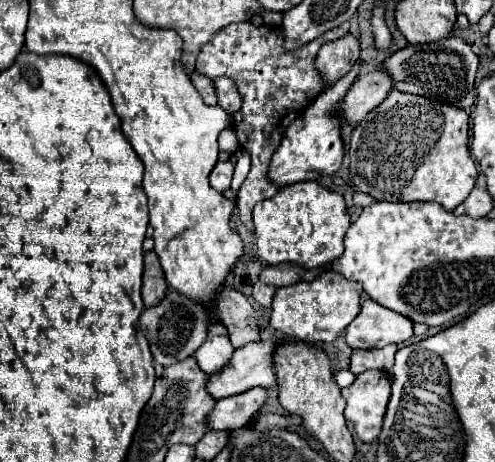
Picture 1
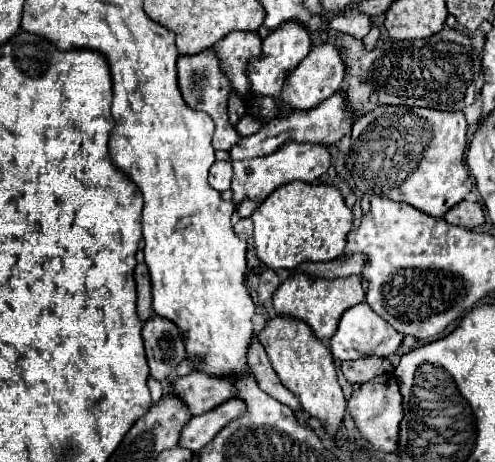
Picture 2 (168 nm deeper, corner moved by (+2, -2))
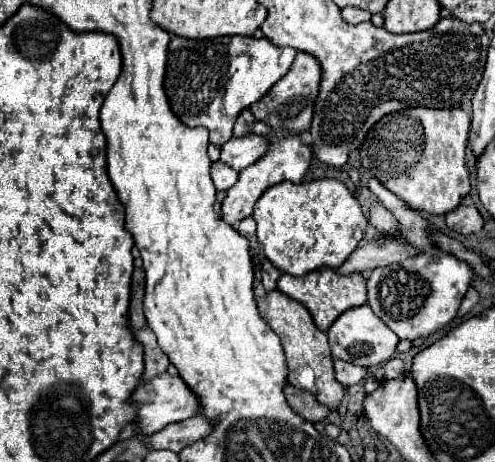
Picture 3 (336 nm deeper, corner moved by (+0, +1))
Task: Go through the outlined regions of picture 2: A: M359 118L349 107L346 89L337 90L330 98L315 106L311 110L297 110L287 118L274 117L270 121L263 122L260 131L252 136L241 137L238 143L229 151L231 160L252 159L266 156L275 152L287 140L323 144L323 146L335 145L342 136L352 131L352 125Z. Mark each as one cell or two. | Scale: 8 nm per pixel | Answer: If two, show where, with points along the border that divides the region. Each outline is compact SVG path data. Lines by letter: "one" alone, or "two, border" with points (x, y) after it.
A: one

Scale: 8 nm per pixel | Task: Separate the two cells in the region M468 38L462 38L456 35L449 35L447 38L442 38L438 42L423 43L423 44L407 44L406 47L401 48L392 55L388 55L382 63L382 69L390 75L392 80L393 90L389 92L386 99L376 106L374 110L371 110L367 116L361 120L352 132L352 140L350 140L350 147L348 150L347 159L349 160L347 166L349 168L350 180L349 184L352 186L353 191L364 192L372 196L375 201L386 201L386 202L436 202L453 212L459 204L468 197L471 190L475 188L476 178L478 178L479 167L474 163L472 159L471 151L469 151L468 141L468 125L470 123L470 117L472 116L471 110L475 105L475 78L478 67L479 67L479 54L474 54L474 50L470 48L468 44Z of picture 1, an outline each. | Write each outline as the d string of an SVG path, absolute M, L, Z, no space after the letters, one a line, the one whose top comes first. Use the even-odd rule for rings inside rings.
M449 35L438 42L407 44L382 63L382 69L390 75L392 88L399 92L425 96L429 100L472 110L475 105L475 78L479 67L479 54L468 44L468 38Z
M392 90L389 92L386 99L376 106L374 110L371 110L367 116L361 120L356 127L354 127L352 132L352 140L350 140L350 147L348 150L347 159L349 160L347 166L349 168L350 180L349 184L352 186L353 191L364 192L372 196L375 201L386 201L386 202L436 202L453 212L459 204L468 197L471 190L475 188L476 178L478 178L479 167L474 163L472 159L471 151L469 151L469 141L468 141L468 125L470 123L470 117L472 116L470 110L455 108L455 106L448 104L441 104L440 102L429 100L425 96L418 96L414 94L407 94L405 92L399 92L398 90Z

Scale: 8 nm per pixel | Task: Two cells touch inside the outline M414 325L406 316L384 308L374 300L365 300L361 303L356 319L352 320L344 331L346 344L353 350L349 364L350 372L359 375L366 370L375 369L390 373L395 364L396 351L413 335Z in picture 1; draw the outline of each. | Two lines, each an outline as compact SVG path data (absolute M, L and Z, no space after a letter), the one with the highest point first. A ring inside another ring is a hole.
M367 299L361 303L360 312L356 319L352 320L352 323L345 328L345 341L352 350L380 349L389 346L389 344L400 346L413 335L414 325L406 316L384 308L374 300Z
M389 344L389 346L380 349L353 350L349 370L355 375L370 369L390 373L395 364L395 355L399 347L396 344Z

